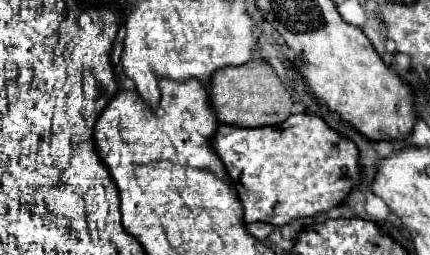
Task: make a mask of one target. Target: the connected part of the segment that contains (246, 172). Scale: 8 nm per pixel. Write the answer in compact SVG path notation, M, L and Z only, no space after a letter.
M290 115L282 125L256 129L220 125L218 133L214 133L214 149L218 149L218 157L222 157L226 173L230 173L230 181L234 181L234 187L238 189L238 199L244 209L242 217L246 217L246 223L262 221L270 225L284 225L292 219L316 217L322 211L338 207L360 181L356 145L330 129L318 115Z

